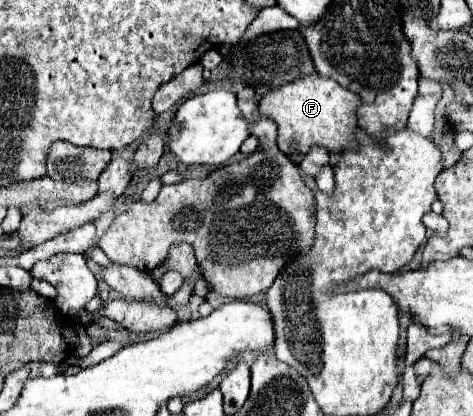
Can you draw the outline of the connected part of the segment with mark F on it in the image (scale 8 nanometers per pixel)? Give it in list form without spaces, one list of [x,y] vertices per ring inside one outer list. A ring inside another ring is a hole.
[[[313,73],[309,77],[301,77],[289,85],[283,85],[275,91],[269,91],[259,101],[259,113],[267,119],[273,119],[279,129],[277,145],[279,149],[299,165],[301,157],[309,153],[311,147],[319,145],[331,153],[343,153],[347,149],[357,147],[357,107],[361,97],[341,87],[335,79],[319,77]]]

